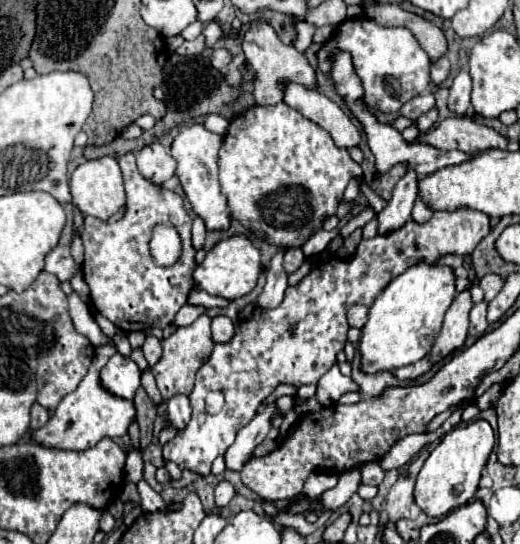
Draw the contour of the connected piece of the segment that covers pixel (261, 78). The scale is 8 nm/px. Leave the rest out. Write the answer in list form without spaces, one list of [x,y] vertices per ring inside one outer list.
[[[254,21],[250,31],[244,35],[242,41],[246,59],[250,63],[250,67],[256,73],[256,81],[254,81],[254,97],[258,105],[276,105],[284,101],[284,89],[288,83],[300,83],[308,89],[316,89],[318,81],[316,81],[316,71],[310,67],[308,59],[304,57],[304,53],[298,53],[296,47],[292,45],[284,45],[276,31],[266,23],[266,21]]]

